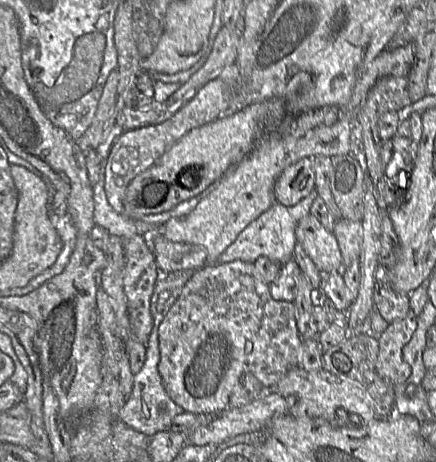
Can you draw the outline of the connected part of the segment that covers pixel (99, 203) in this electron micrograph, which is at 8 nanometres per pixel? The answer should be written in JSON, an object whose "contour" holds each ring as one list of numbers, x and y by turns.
{"contour":[[104,168,101,169,100,178,93,185,94,194,94,220,96,226,107,230,111,235,127,238,138,235,160,232,162,226,153,226,117,213,109,204,104,188]]}

